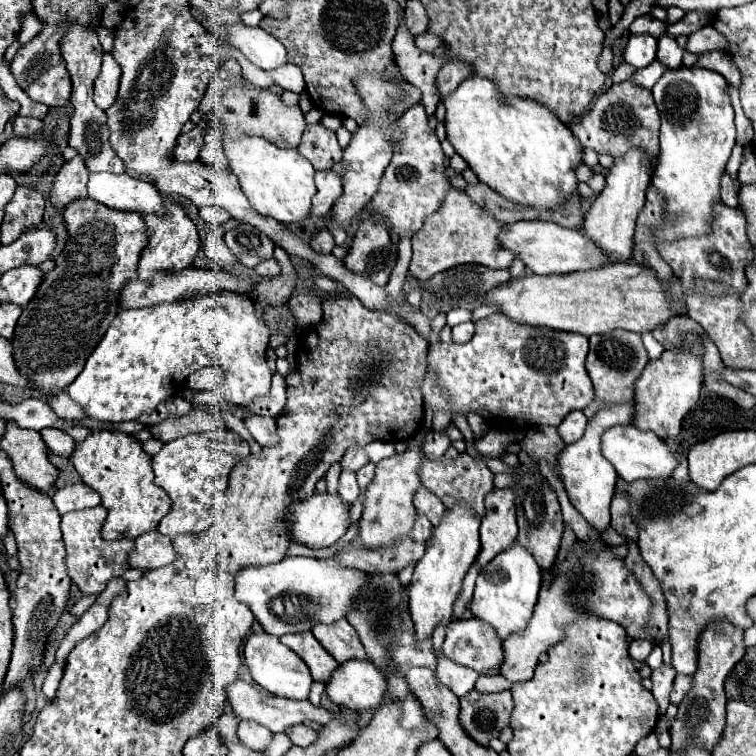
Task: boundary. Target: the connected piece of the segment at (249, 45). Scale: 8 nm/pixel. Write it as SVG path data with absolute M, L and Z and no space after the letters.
M243 23L235 25L231 29L231 41L259 69L271 71L289 63L287 49L281 45L281 41L265 33L261 27L247 27Z

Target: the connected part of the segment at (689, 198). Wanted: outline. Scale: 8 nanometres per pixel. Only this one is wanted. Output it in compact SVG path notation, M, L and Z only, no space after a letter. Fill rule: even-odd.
M681 67L667 71L651 91L661 113L661 151L657 167L653 171L653 187L665 197L667 205L663 223L651 229L653 245L659 245L673 243L683 237L699 237L711 231L713 205L719 201L721 177L725 175L725 165L735 147L735 111L727 93L725 77L701 67Z

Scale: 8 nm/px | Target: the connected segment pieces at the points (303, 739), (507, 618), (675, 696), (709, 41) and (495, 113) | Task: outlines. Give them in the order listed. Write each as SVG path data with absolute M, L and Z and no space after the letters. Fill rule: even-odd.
M289 725L285 729L285 735L293 741L293 745L299 745L299 747L307 747L311 745L315 739L317 739L317 731L307 727L307 725Z
M515 541L509 549L499 553L479 573L475 595L469 609L473 611L473 615L477 615L477 619L491 623L497 629L497 635L505 639L509 633L515 633L517 629L525 629L533 613L533 607L537 603L539 587L541 587L541 569L535 557L521 543Z
M677 675L675 677L675 681L673 681L673 691L671 691L671 703L673 705L679 705L681 703L681 699L687 695L687 691L689 691L689 687L691 687L691 677L681 677L681 675Z
M705 25L703 29L695 31L693 35L689 35L689 41L687 41L687 51L689 53L695 53L695 55L701 55L701 53L707 53L707 51L715 51L715 49L725 49L727 47L727 41L721 33L717 33L713 29L713 25Z
M471 75L459 83L459 87L443 99L447 109L445 129L447 139L455 147L455 151L467 161L467 165L475 171L479 181L487 183L491 189L497 189L509 201L525 203L525 205L545 205L553 209L553 205L561 205L569 193L577 191L575 169L581 163L581 143L573 137L569 127L559 121L555 113L551 113L545 105L531 101L527 97L505 97L499 87L487 79Z

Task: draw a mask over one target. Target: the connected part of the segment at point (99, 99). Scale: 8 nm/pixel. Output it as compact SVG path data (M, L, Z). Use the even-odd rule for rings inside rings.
M103 53L101 71L93 85L93 101L99 109L107 109L115 101L117 89L119 89L119 75L121 75L121 69L113 61L111 53Z

